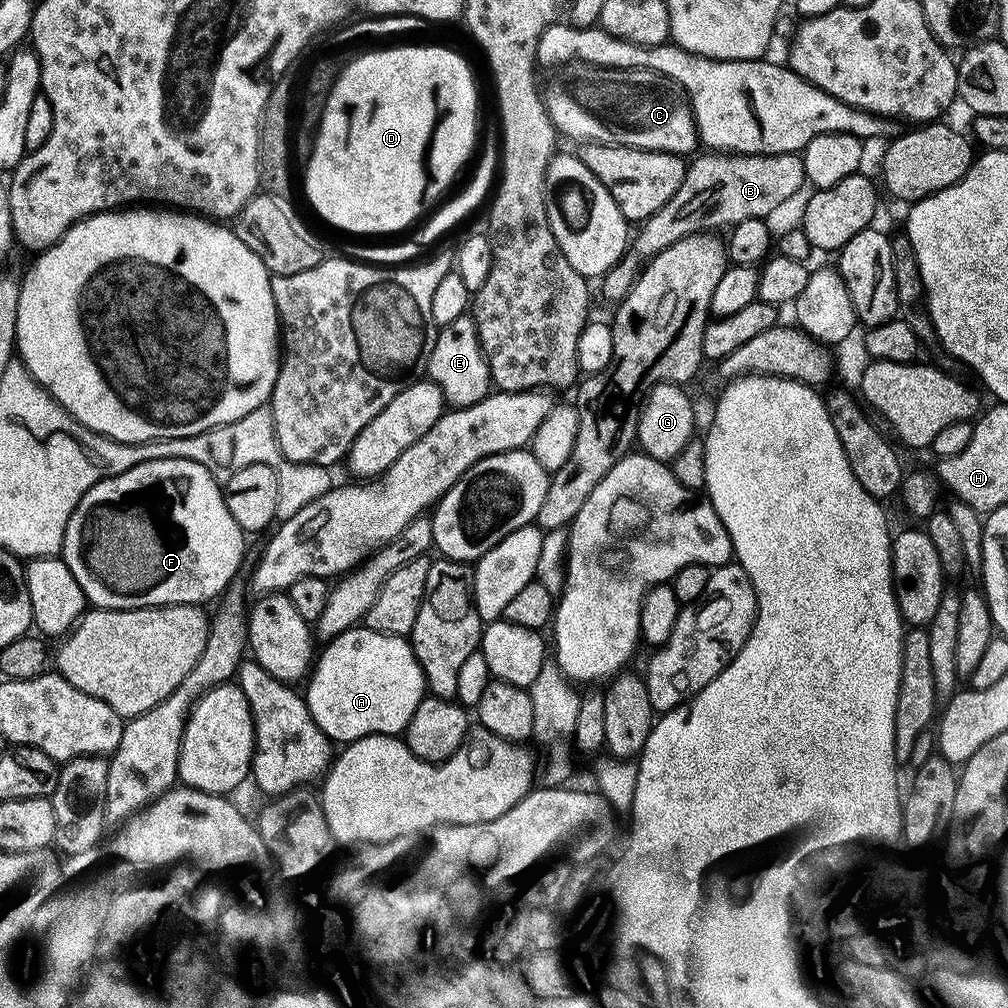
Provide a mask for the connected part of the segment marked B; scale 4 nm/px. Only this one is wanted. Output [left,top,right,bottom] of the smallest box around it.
[634,150,806,258]

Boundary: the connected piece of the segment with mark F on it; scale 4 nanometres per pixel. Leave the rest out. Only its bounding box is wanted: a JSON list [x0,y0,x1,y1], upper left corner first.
[62,458,246,608]

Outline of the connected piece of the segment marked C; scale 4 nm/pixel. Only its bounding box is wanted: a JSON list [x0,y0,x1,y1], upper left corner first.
[542,62,698,157]

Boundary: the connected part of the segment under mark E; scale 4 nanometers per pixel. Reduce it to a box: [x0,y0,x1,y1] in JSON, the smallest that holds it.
[426,314,494,408]

